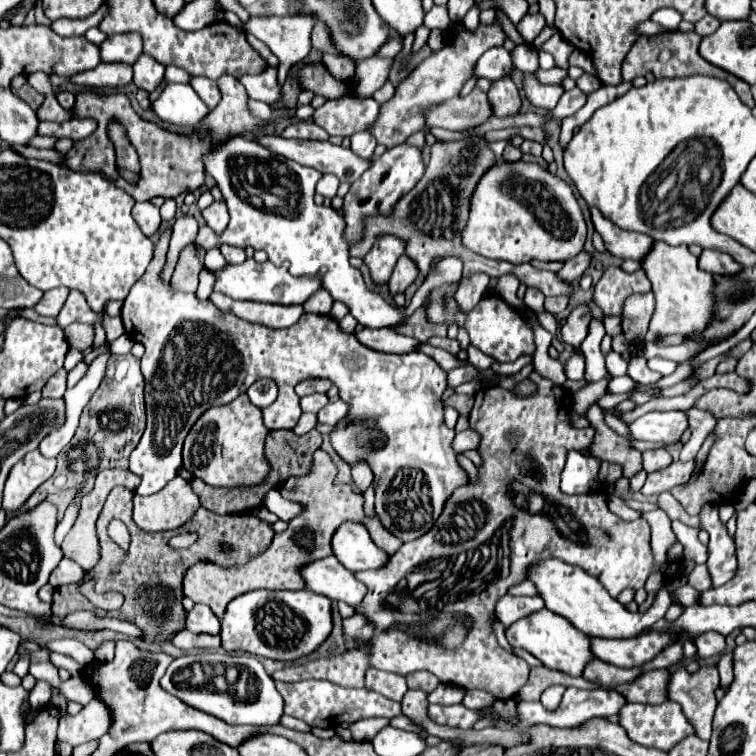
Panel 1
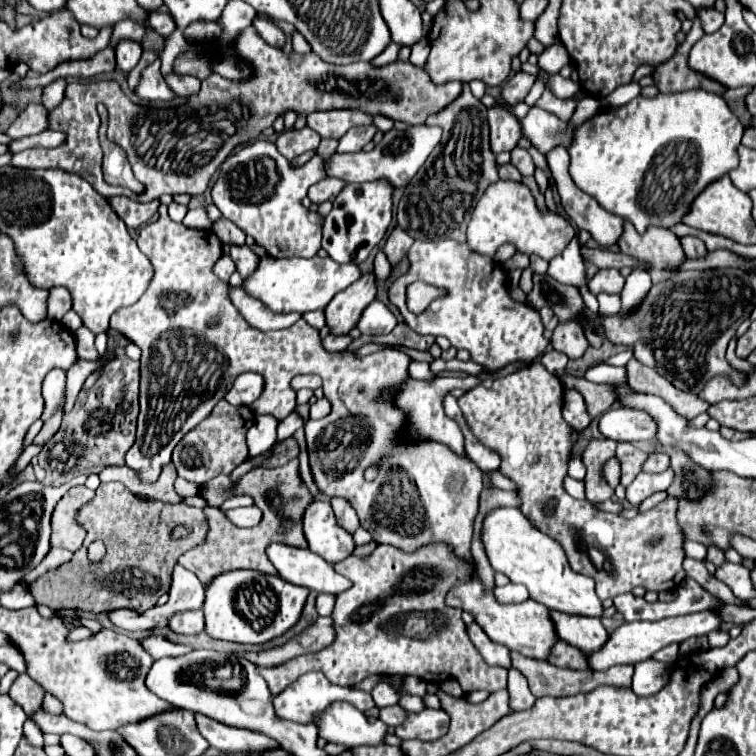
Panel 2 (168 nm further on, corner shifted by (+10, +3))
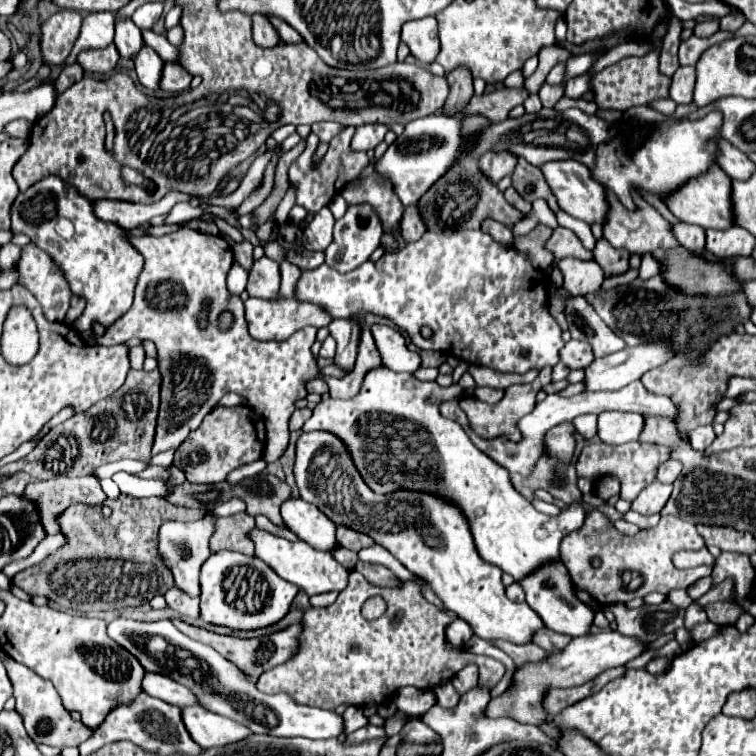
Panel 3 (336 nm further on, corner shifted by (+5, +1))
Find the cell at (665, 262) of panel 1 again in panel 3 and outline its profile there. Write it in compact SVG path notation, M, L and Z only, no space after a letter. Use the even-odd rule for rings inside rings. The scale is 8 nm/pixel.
M606 189L606 199L610 203L610 215L606 215L606 223L602 225L606 241L612 247L628 249L630 253L640 253L640 255L650 253L650 249L670 249L670 247L676 247L678 241L670 233L670 223L654 207L650 207L636 191L632 191L632 197L634 197L634 203L636 203L634 211L626 209L618 201L618 197L610 189Z

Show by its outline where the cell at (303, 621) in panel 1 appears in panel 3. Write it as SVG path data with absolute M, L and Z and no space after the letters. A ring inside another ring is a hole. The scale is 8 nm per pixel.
M216 551L206 559L200 571L200 617L242 631L268 627L288 613L296 593L296 585L278 577L258 557L248 557L236 551Z

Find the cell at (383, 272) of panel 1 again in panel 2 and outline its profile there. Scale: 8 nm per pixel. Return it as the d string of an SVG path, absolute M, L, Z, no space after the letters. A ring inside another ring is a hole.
M363 273L361 279L349 285L345 291L337 293L325 307L327 327L331 327L331 333L347 335L359 321L363 309L375 299L375 295L375 273Z

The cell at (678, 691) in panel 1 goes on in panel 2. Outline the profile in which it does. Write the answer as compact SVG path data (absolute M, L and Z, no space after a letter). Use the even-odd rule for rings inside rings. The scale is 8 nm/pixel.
M647 659L635 665L635 675L633 675L633 691L641 697L659 693L665 687L665 681L669 679L669 667L667 663Z

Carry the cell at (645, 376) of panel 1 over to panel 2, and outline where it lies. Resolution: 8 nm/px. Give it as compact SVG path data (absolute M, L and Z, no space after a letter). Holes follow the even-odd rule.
M601 363L601 365L591 367L583 377L593 381L593 383L611 383L611 385L617 383L617 381L625 381L627 383L627 369Z

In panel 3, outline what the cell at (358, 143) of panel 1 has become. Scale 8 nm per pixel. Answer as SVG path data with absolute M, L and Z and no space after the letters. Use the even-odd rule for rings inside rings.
M362 125L356 129L354 139L352 139L352 149L354 151L368 151L374 149L378 143L384 141L388 127L386 125Z

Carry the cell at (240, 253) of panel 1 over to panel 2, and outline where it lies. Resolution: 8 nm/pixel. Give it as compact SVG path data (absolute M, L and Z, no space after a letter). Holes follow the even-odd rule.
M225 243L223 245L223 255L231 257L235 261L237 271L241 273L241 277L247 277L249 273L253 273L255 267L257 267L257 261L259 261L259 257L249 247L245 247L245 245L239 247L239 245Z

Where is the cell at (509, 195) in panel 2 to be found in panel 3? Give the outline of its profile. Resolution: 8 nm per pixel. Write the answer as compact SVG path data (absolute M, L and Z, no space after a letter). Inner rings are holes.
M554 229L546 247L554 253L556 259L564 259L564 257L578 257L578 259L584 259L584 261L594 259L594 253L584 249L580 239L570 229Z

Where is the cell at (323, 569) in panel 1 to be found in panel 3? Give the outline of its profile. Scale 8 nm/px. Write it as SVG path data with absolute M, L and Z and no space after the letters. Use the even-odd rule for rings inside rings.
M254 529L250 531L250 541L254 543L254 555L260 557L268 567L272 567L282 579L294 583L308 595L318 595L318 593L328 593L328 591L342 591L348 585L348 575L350 571L342 567L330 553L318 551L310 547L304 541L288 541L282 537L276 537L264 529Z

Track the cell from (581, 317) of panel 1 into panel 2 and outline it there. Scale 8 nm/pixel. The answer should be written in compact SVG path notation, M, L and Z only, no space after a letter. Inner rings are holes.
M561 321L553 331L551 345L555 351L561 351L571 359L581 357L589 347L585 333L577 321Z

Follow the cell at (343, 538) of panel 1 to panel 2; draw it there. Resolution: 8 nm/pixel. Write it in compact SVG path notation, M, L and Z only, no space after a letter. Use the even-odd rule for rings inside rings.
M317 499L307 507L303 519L303 531L309 549L321 555L331 565L349 557L355 549L353 533L337 525L335 513L327 499Z

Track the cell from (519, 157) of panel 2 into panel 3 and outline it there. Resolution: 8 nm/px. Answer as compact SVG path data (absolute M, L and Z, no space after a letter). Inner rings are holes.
M518 159L518 165L512 173L512 187L520 193L520 197L524 197L526 201L534 201L534 199L546 199L548 207L556 213L558 205L556 199L550 191L550 187L546 185L542 171L530 163L526 163L524 159Z

